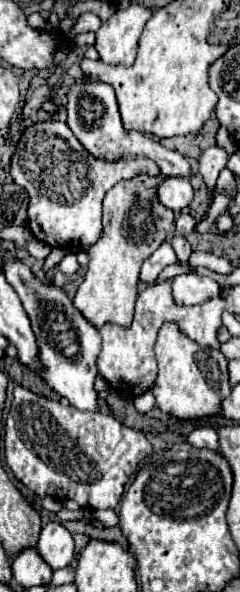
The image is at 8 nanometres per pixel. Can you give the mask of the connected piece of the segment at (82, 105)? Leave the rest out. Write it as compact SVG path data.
M78 81L70 89L70 93L68 93L66 111L68 111L68 127L72 129L72 133L78 137L78 141L82 143L82 147L92 157L98 157L98 159L104 159L104 161L144 159L144 157L148 157L168 177L178 177L178 175L188 175L190 173L188 161L180 153L162 147L160 143L152 141L144 133L126 131L124 129L122 119L120 119L120 113L118 113L116 95L114 95L114 89L110 85L106 85L106 83L86 83L86 81Z

